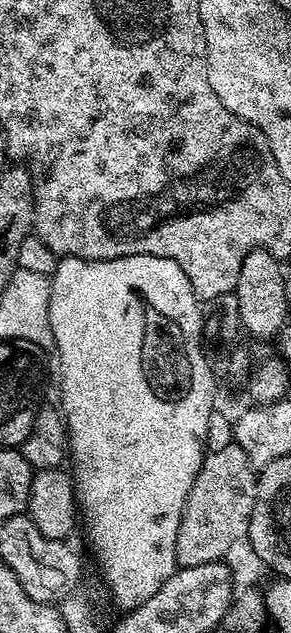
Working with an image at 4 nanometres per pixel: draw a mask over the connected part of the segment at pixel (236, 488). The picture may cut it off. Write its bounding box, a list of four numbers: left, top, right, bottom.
[175,442,264,589]

